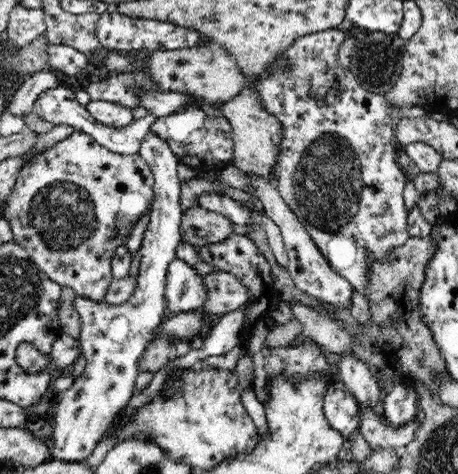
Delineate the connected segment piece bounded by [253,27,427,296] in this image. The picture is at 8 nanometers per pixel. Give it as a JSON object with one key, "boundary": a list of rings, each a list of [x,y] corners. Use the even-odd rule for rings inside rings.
{"boundary":[[[347,27],[304,34],[302,38],[296,38],[296,42],[292,42],[287,48],[287,54],[289,55],[290,63],[292,63],[292,70],[275,70],[273,76],[269,80],[261,81],[254,85],[253,88],[256,93],[259,93],[261,106],[267,110],[268,114],[276,117],[276,120],[280,122],[282,129],[282,136],[279,140],[280,152],[276,154],[276,157],[278,158],[274,161],[271,170],[280,195],[282,195],[282,198],[288,203],[288,206],[292,211],[294,211],[298,220],[304,225],[304,228],[316,243],[322,256],[324,256],[324,258],[330,263],[330,266],[349,282],[356,293],[366,296],[371,290],[370,279],[368,279],[370,278],[370,273],[368,273],[370,264],[388,262],[388,258],[392,256],[392,252],[399,249],[400,246],[404,246],[404,243],[410,237],[410,234],[408,234],[407,231],[407,220],[410,210],[406,208],[404,196],[402,195],[402,191],[404,190],[404,186],[406,186],[409,177],[408,174],[402,170],[402,167],[400,167],[400,163],[398,162],[399,145],[395,135],[395,123],[402,120],[402,118],[424,116],[427,112],[419,106],[412,105],[400,107],[392,105],[392,103],[388,101],[388,97],[386,97],[386,92],[375,93],[374,91],[367,90],[358,83],[358,80],[349,72],[349,70],[342,70],[337,62],[338,48],[340,48],[340,44],[345,42],[347,38]]]}

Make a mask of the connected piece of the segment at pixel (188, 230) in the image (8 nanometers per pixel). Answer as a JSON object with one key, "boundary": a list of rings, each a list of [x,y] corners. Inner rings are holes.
{"boundary":[[[202,206],[191,207],[183,213],[181,240],[190,242],[197,247],[208,244],[220,244],[234,234],[232,221],[216,211]]]}

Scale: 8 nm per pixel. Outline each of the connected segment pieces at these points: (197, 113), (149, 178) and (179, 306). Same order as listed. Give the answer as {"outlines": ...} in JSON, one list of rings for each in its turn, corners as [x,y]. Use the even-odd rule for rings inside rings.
{"outlines":[[[[191,96],[192,104],[180,110],[178,114],[170,114],[164,118],[157,117],[149,132],[165,140],[176,156],[179,164],[185,164],[195,171],[217,171],[232,163],[234,158],[234,141],[232,140],[232,127],[223,115],[222,104],[213,104],[198,96]]],[[[76,130],[68,138],[56,142],[54,146],[44,148],[38,154],[32,154],[30,158],[24,155],[19,159],[22,160],[20,172],[14,190],[12,190],[10,198],[8,198],[8,208],[2,211],[2,216],[12,223],[13,239],[28,251],[28,256],[34,264],[38,265],[42,273],[48,275],[54,282],[57,282],[62,287],[72,288],[80,297],[88,297],[94,300],[103,299],[104,294],[106,294],[106,288],[110,286],[113,279],[111,264],[117,248],[127,245],[132,232],[138,226],[138,222],[150,214],[152,202],[154,202],[153,186],[155,182],[150,165],[142,159],[139,153],[116,154],[101,146],[89,134],[80,130]]],[[[182,259],[170,262],[166,280],[165,305],[174,314],[202,309],[208,302],[209,290],[204,275]]]]}

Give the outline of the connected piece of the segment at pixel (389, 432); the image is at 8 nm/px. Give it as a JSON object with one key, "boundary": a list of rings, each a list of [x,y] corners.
{"boundary":[[[364,411],[359,431],[370,443],[370,447],[388,447],[400,452],[416,438],[416,432],[420,426],[422,426],[422,421],[416,418],[403,425],[387,426],[375,421],[369,412]]]}

